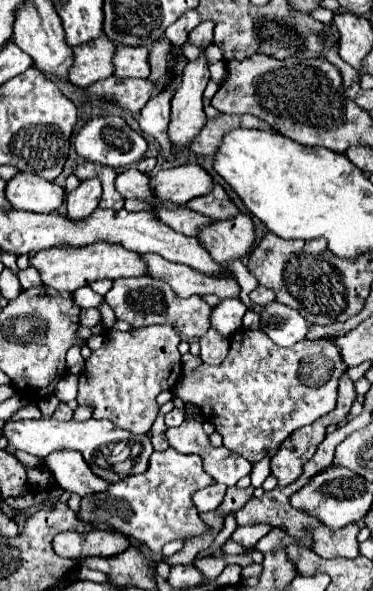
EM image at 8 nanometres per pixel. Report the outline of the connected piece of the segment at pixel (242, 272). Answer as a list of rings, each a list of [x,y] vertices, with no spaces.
[[[233,260],[229,262],[228,268],[235,274],[235,278],[237,278],[237,282],[241,288],[239,295],[241,301],[247,306],[248,309],[260,314],[262,312],[262,308],[253,304],[248,297],[250,291],[257,287],[257,279],[248,271],[241,260]]]

